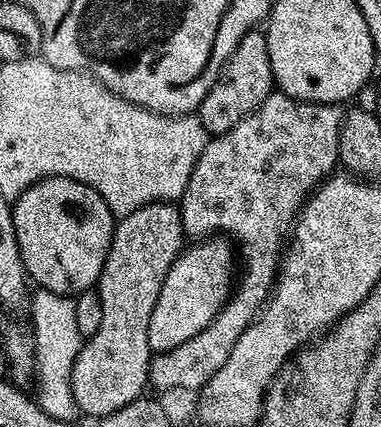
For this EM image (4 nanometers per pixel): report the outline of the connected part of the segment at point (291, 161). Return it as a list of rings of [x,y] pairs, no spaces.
[[[271,92],[267,96],[267,100],[263,100],[263,104],[258,108],[257,113],[247,116],[239,124],[235,124],[235,128],[231,128],[231,132],[219,134],[210,137],[205,143],[203,152],[199,156],[199,160],[195,164],[195,168],[191,172],[191,180],[187,180],[187,188],[183,192],[183,196],[179,200],[179,209],[181,211],[181,223],[185,229],[186,235],[193,240],[205,240],[216,230],[222,230],[235,243],[236,249],[239,251],[239,258],[245,261],[245,271],[240,271],[239,281],[236,283],[235,289],[228,302],[215,316],[215,320],[211,320],[211,324],[207,324],[207,328],[203,328],[203,332],[199,332],[199,336],[191,336],[191,340],[187,340],[183,344],[179,344],[179,348],[171,348],[170,350],[162,350],[154,353],[149,360],[149,380],[148,385],[153,386],[157,390],[193,390],[200,391],[202,386],[207,384],[207,380],[211,380],[211,376],[215,376],[215,372],[219,372],[219,368],[223,368],[223,364],[227,364],[227,356],[231,356],[231,348],[235,348],[235,340],[239,340],[239,336],[243,336],[245,329],[253,323],[253,319],[261,313],[264,305],[269,300],[270,294],[273,293],[275,279],[279,269],[279,263],[283,257],[283,243],[290,237],[291,231],[296,223],[297,215],[301,213],[302,206],[309,200],[310,194],[330,177],[338,169],[339,159],[339,132],[341,131],[341,123],[343,121],[343,110],[337,104],[319,104],[318,102],[300,102],[297,98],[292,98],[280,92]]]

